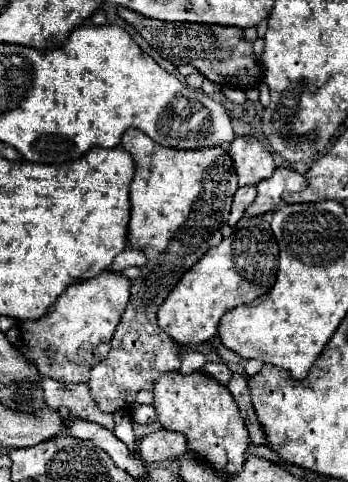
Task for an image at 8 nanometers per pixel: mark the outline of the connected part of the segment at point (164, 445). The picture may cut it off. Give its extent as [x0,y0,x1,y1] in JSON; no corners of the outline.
[139,429,187,463]

